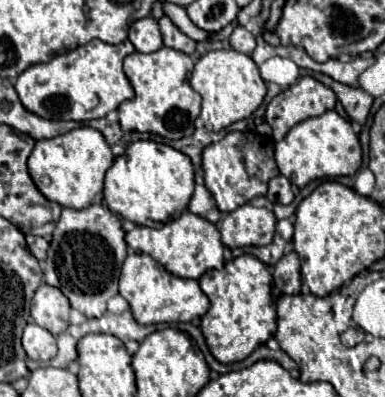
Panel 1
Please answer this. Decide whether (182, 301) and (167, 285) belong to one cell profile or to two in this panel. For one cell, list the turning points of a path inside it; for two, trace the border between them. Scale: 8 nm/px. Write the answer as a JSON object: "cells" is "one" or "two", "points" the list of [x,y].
{"cells":"one","points":[[173,295]]}

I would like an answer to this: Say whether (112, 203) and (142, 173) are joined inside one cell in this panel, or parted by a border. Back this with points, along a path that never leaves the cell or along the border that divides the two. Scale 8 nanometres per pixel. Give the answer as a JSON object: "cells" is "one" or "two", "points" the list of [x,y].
{"cells":"one","points":[[115,193]]}

